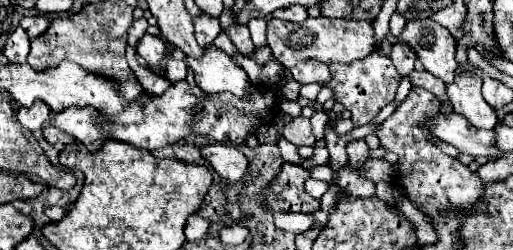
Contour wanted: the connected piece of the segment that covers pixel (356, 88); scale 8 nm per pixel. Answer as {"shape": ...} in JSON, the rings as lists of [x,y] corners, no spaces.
{"shape":[[[374,51],[372,55],[368,55],[366,59],[360,59],[356,63],[346,63],[346,65],[330,63],[330,73],[332,73],[332,77],[326,83],[326,87],[332,89],[334,101],[352,113],[354,127],[360,127],[374,119],[380,113],[380,109],[394,99],[398,83],[402,79],[400,73],[396,71],[396,67],[392,65],[392,61],[386,55],[380,55],[378,51]]]}

